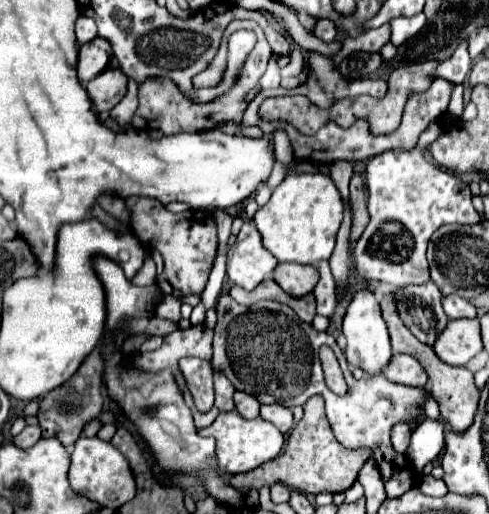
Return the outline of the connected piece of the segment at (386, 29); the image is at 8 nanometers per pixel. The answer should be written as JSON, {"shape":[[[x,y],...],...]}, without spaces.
{"shape":[[[383,25],[379,29],[369,29],[365,35],[357,37],[357,39],[345,39],[343,49],[333,55],[332,60],[335,66],[338,67],[341,61],[349,56],[351,51],[377,53],[377,51],[381,51],[381,47],[385,43],[389,43],[389,39],[391,39],[391,25]]]}

